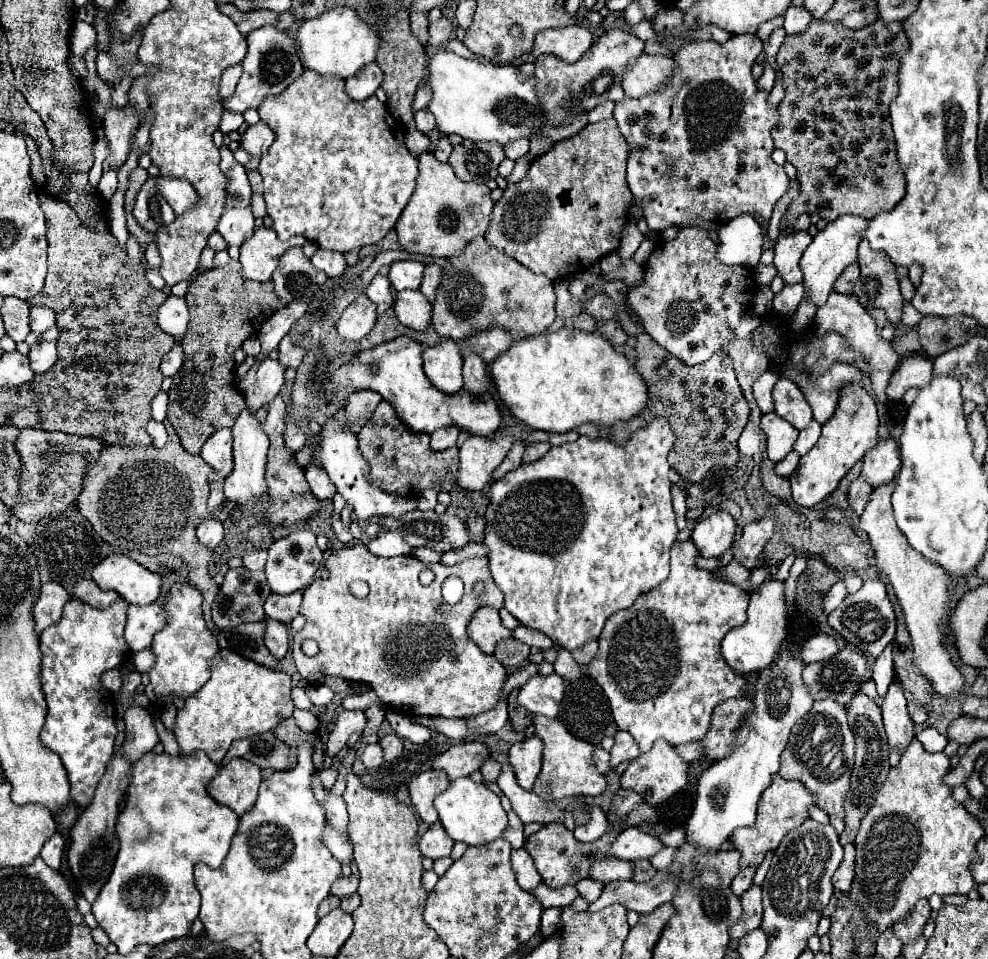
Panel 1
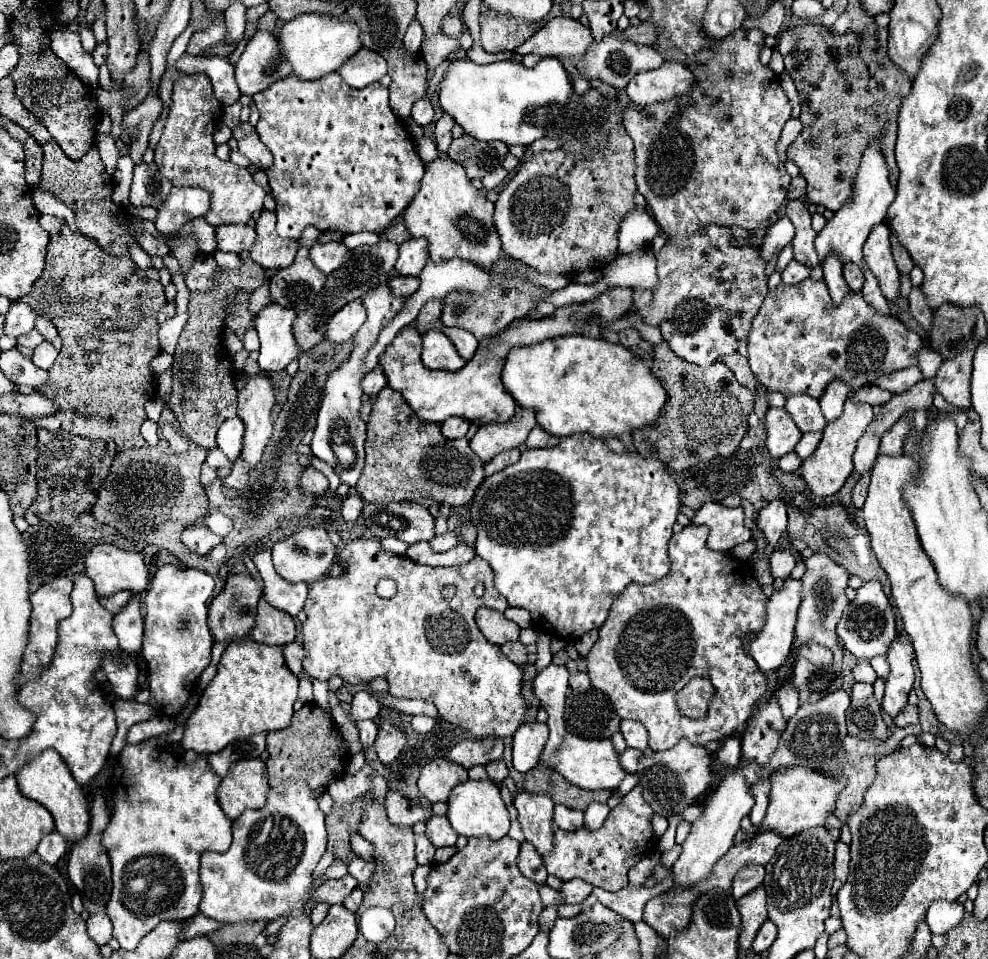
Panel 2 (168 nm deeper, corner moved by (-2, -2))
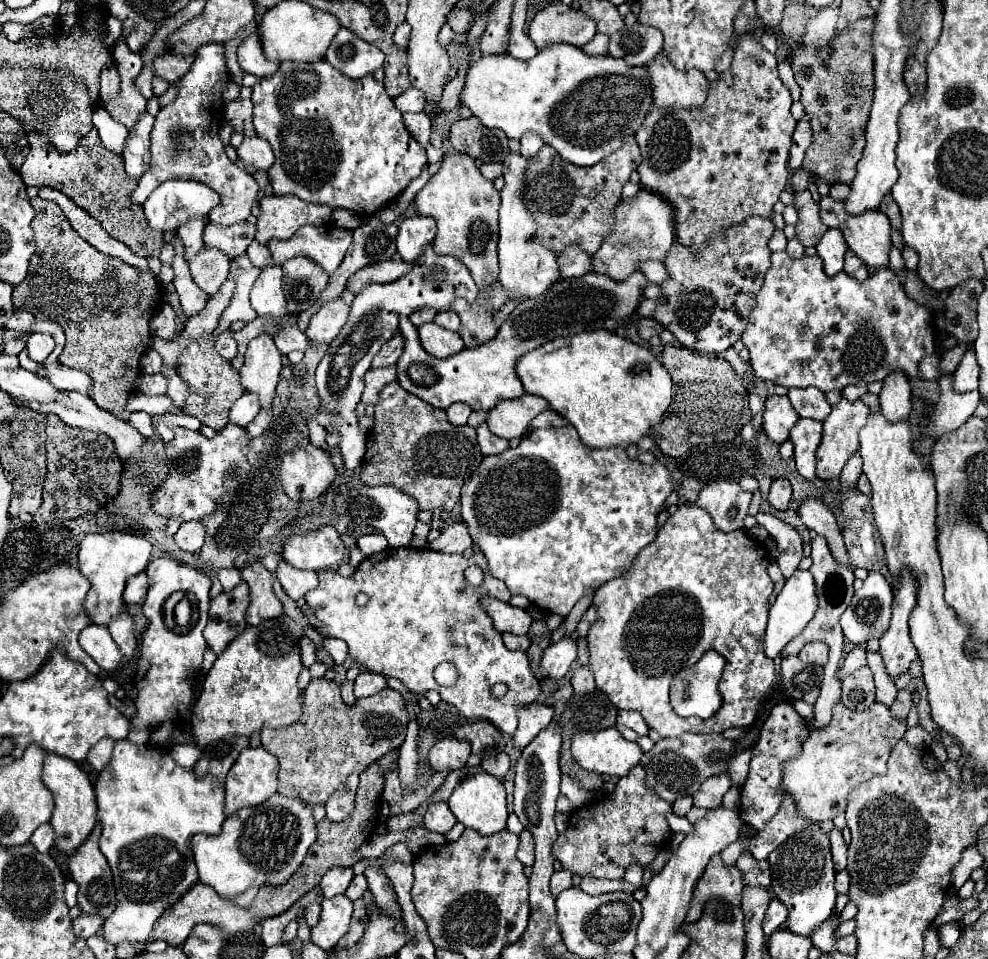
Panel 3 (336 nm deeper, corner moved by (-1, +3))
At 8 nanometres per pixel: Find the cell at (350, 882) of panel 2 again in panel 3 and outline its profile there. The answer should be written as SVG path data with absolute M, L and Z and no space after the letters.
M331 868L323 876L319 888L325 898L333 898L333 896L343 894L347 890L351 878L353 878L353 868Z

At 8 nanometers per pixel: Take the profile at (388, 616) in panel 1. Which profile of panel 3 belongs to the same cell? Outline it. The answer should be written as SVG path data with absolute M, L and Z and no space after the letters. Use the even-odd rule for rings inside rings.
M385 548L379 554L369 556L361 566L355 570L351 578L343 578L337 574L337 570L327 570L319 572L319 586L311 590L305 600L309 608L317 616L315 630L333 636L333 638L343 638L349 646L349 654L367 670L385 674L385 676L395 676L405 682L405 686L417 694L425 690L437 690L441 698L469 718L469 720L489 720L493 722L503 734L513 736L517 730L517 704L529 704L537 700L541 694L541 682L529 668L529 658L527 652L521 650L507 650L501 634L491 626L491 618L487 612L481 608L479 600L487 594L509 594L507 586L501 580L495 580L495 576L489 574L487 558L481 552L475 552L471 558L465 558L461 554L443 554L435 552L429 548ZM469 566L479 566L485 572L485 580L481 586L471 586L467 584L463 572ZM357 592L365 592L369 596L367 606L357 606L355 596ZM441 662L453 662L459 670L459 680L455 686L445 688L439 686L433 678L433 670ZM503 682L507 684L507 694L499 700L491 696L491 686Z

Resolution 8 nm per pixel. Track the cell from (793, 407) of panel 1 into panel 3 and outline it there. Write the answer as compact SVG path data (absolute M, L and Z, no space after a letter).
M791 388L787 396L801 418L825 420L831 412L831 404L819 388Z

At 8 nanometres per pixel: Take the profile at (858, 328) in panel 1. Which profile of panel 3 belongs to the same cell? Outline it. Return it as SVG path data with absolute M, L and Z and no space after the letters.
M829 228L827 234L817 244L817 254L823 258L823 268L827 276L835 276L843 270L843 256L847 252L847 242L839 228Z

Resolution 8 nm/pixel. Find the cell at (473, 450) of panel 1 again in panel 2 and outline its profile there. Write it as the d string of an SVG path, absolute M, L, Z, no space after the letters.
M518 407L516 415L508 423L482 425L470 441L470 449L480 457L482 463L492 461L498 453L518 447L526 441L528 433L536 427L534 413Z

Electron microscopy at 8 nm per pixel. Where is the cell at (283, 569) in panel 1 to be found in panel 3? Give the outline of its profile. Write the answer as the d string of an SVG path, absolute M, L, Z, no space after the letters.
M333 526L319 528L303 536L291 536L285 540L283 558L293 566L307 570L329 570L339 568L347 558L347 548Z

